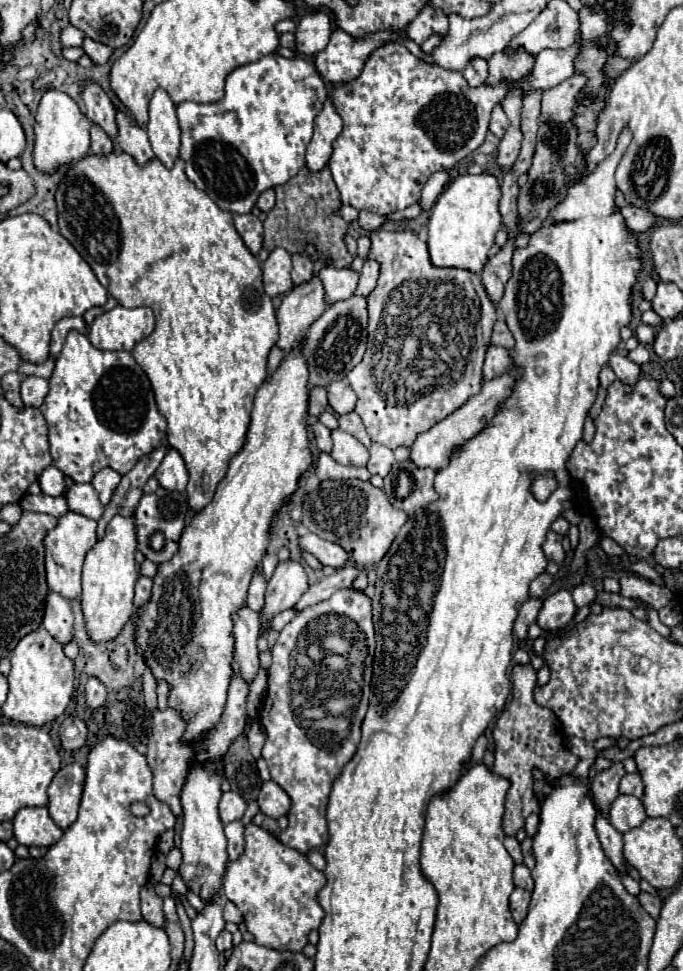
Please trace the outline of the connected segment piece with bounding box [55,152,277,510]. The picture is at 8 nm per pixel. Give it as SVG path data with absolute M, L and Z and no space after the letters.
M111 152L107 156L103 156L103 154L99 154L99 156L97 154L87 154L81 160L69 164L67 174L63 176L61 184L57 186L55 200L57 200L57 210L59 210L59 232L89 262L89 266L97 274L99 282L109 290L109 294L121 306L137 308L137 306L145 304L145 306L153 308L153 312L155 312L157 326L145 340L141 340L133 348L133 358L137 356L135 358L137 364L149 376L153 392L155 392L155 398L157 398L159 412L167 418L167 440L169 440L169 444L183 456L183 460L187 464L187 470L189 470L189 484L187 484L189 506L193 510L201 510L201 508L205 508L211 502L217 484L223 480L223 476L225 476L225 472L229 468L229 460L241 450L241 446L245 442L245 434L247 434L249 420L251 420L253 398L255 398L255 392L259 390L259 386L265 382L265 376L267 376L267 354L269 354L269 350L277 342L275 308L273 308L271 298L263 290L263 274L261 274L261 268L259 268L259 260L249 252L249 248L243 244L241 236L237 234L237 230L233 226L233 214L227 212L227 210L221 210L211 200L211 196L207 196L203 190L199 190L185 176L183 162L179 158L175 160L175 166L171 170L167 170L157 158L149 160L143 166L139 166L135 162L135 158L129 156L127 152Z

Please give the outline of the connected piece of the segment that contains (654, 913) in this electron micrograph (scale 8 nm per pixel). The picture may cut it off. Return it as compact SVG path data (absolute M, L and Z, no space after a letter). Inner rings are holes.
M639 892L639 894L637 894L637 900L639 900L639 904L643 906L643 910L645 910L653 920L659 918L659 912L661 912L661 900L659 900L655 894Z

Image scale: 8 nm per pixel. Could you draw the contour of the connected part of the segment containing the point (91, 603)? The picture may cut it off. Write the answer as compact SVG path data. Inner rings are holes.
M115 514L107 524L105 536L97 540L95 546L85 556L81 602L83 602L83 614L85 614L89 636L95 642L117 638L129 616L135 612L133 588L139 578L139 570L135 564L135 550L137 550L135 516Z

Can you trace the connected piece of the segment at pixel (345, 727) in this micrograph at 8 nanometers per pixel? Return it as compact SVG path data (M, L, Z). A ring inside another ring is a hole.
M353 588L337 590L329 600L303 608L281 630L273 646L269 688L261 710L261 724L267 732L261 756L269 764L271 778L291 798L289 826L279 834L279 840L303 854L329 840L325 822L327 796L341 766L353 758L361 740L373 652L371 598ZM325 642L351 642L341 666L339 654L329 654Z

